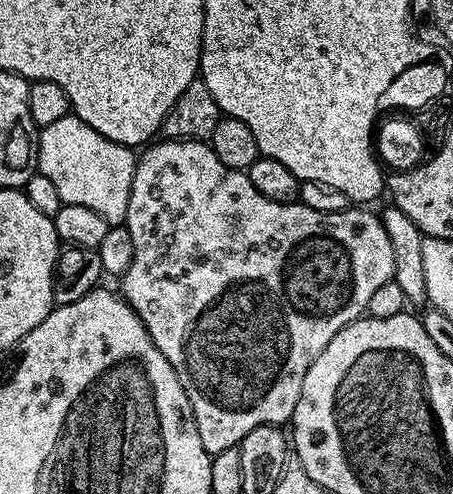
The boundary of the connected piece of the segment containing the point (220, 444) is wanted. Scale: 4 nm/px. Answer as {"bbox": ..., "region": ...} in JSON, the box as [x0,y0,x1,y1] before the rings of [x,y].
{"bbox":[121,139,394,455],"region":[[[159,139],[138,154],[125,222],[125,230],[131,236],[131,262],[123,273],[121,296],[139,316],[145,331],[149,331],[149,339],[153,339],[157,351],[161,351],[161,355],[169,359],[173,371],[177,371],[177,379],[181,379],[181,387],[185,387],[185,395],[193,407],[201,447],[205,447],[207,453],[214,455],[236,448],[245,435],[249,435],[249,431],[258,425],[286,426],[297,407],[301,383],[305,383],[305,371],[309,371],[313,359],[317,359],[317,355],[329,347],[329,339],[333,339],[337,331],[364,316],[369,298],[377,287],[394,278],[393,243],[389,241],[382,220],[367,209],[370,208],[348,207],[339,213],[326,213],[313,211],[313,207],[302,203],[286,205],[265,199],[265,195],[253,187],[246,172],[225,167],[207,141]]]}

